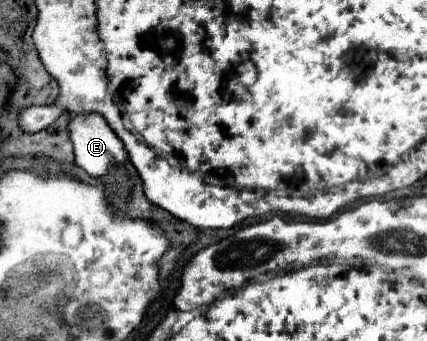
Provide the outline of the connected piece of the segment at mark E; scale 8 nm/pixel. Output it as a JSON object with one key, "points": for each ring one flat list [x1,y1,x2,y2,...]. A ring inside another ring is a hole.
{"points":[[70,114,68,132,74,144,76,164,92,178,100,178,108,166,124,164,128,160,120,138,100,114]]}

